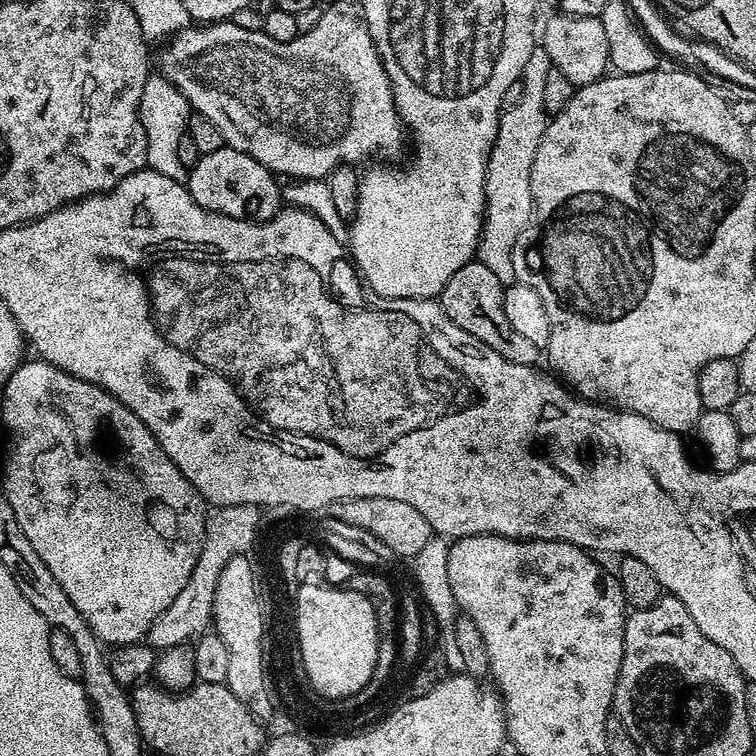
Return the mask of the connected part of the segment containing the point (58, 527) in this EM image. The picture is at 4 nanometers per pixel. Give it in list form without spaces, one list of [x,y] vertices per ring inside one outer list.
[[[43,358],[35,359],[29,364],[28,361],[21,363],[2,388],[4,424],[8,427],[8,457],[4,460],[3,495],[7,496],[18,518],[18,526],[22,526],[22,534],[30,538],[30,546],[38,550],[38,558],[42,558],[42,562],[50,566],[50,574],[58,578],[58,586],[62,586],[70,602],[78,606],[78,614],[86,618],[86,622],[92,627],[92,633],[108,646],[139,645],[147,637],[152,624],[160,619],[167,608],[173,607],[176,597],[182,593],[182,588],[194,573],[200,551],[203,550],[205,534],[206,516],[200,513],[201,497],[190,481],[180,473],[179,466],[164,453],[156,436],[121,400],[116,400],[97,384],[92,384],[89,380],[79,380]]]

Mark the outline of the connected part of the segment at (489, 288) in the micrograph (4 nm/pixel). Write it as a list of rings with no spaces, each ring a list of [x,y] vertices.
[[[469,262],[462,266],[462,270],[453,274],[450,282],[446,282],[446,286],[440,291],[438,303],[455,324],[466,330],[466,334],[474,334],[478,342],[486,342],[486,346],[502,354],[502,358],[516,364],[535,365],[535,360],[542,356],[541,349],[536,348],[534,342],[522,338],[522,334],[518,334],[518,330],[510,326],[504,309],[504,290],[505,285],[498,278],[494,278],[493,272],[486,270],[486,266]]]

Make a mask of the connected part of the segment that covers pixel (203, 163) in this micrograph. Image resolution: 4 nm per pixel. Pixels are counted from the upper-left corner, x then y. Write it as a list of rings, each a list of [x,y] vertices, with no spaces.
[[[231,146],[213,148],[201,155],[196,165],[188,173],[186,187],[188,193],[208,212],[223,216],[252,218],[259,210],[261,217],[268,218],[277,211],[276,184],[273,173],[264,164],[259,164],[253,156]]]

